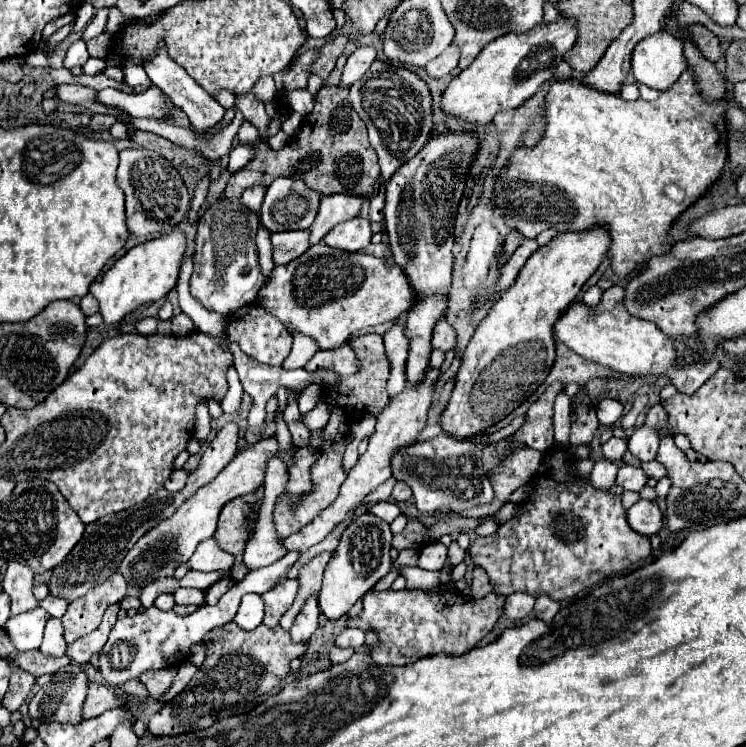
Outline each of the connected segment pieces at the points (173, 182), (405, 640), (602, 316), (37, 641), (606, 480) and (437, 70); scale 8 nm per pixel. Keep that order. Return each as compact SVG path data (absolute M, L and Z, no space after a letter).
M144 148L120 150L116 182L126 196L126 226L134 236L166 236L184 220L188 212L190 194L184 186L184 180L160 152Z
M440 586L436 592L420 592L420 590L386 590L386 592L368 592L364 598L364 610L358 618L348 618L348 626L370 630L374 628L378 632L380 642L372 646L372 658L382 666L406 666L412 662L418 662L426 656L434 654L464 654L476 646L478 640L482 640L496 624L496 620L502 616L504 610L504 598L496 594L488 594L480 602L464 602L464 598L458 594L456 588Z
M612 286L604 292L600 302L596 306L588 306L580 300L572 302L568 310L556 320L554 324L554 336L574 350L578 356L602 364L610 370L616 370L620 374L628 376L668 376L672 384L682 394L694 394L708 378L714 376L718 370L718 358L704 360L700 364L686 364L686 368L678 368L676 362L676 350L672 340L662 334L656 326L652 326L646 320L632 318L622 304L624 290L622 286Z
M34 608L22 614L10 616L4 630L16 650L22 652L32 650L40 647L48 618L50 614L46 614L42 608Z
M598 460L594 464L594 470L592 474L588 476L588 484L598 488L598 490L608 490L614 480L616 480L616 472L618 472L618 466L614 462L608 462L608 460Z
M448 46L436 60L432 60L424 70L430 78L444 78L448 76L456 66L458 66L458 58L460 58L460 48L456 46Z

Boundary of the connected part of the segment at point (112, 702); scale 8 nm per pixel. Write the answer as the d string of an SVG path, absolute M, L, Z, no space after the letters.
M90 682L88 684L88 692L86 692L86 700L82 704L82 716L84 718L94 718L100 716L102 712L122 706L126 704L126 696L118 696L114 694L110 688L106 688L100 682Z

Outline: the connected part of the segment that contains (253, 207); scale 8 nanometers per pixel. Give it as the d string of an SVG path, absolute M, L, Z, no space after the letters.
M256 186L256 188L248 188L244 194L242 194L242 198L240 198L240 202L250 210L250 212L258 212L260 210L260 204L262 204L262 198L264 198L264 192L266 192L266 188L260 188L260 186Z

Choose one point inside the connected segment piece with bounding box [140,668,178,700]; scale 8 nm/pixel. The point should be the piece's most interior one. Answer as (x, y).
(158, 682)

